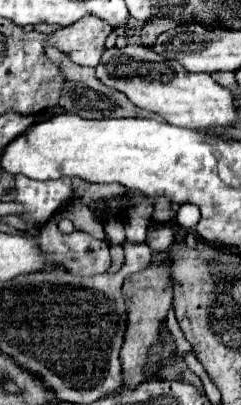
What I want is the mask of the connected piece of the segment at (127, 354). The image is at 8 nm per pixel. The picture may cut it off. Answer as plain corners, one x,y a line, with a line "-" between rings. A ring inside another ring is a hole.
146,268
142,272
130,274
124,280
122,292
126,296
126,308
128,308
128,330
126,340
122,346
122,366
124,366
124,386
136,388
140,382
148,380
142,374
142,366
146,364
148,348
160,338
160,324
166,318
168,310
172,308
172,292
170,292
170,268

